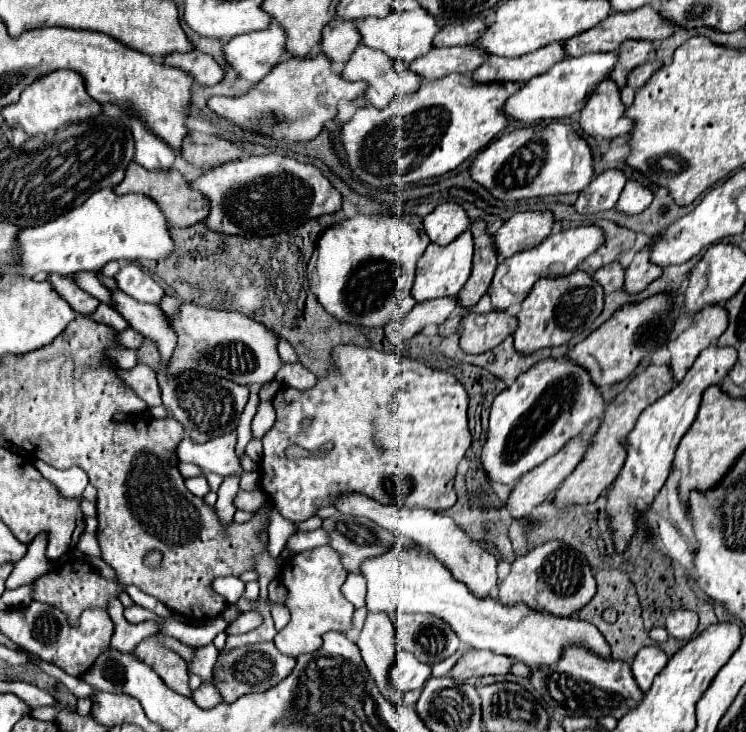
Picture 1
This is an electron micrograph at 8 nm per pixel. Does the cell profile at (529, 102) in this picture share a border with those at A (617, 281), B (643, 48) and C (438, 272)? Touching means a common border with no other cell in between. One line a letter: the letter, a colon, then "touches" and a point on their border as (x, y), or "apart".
A: apart
B: touches (615, 63)
C: apart

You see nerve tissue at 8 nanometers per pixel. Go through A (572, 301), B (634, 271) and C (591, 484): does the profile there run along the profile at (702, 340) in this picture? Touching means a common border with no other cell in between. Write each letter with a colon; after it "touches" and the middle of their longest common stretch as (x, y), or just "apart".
A: apart
B: apart
C: touches (672, 373)

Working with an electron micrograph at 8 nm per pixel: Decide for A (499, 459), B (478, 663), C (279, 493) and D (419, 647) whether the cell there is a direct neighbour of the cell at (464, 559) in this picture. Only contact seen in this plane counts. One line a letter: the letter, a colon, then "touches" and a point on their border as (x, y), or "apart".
A: apart
B: apart
C: touches (371, 499)
D: apart

